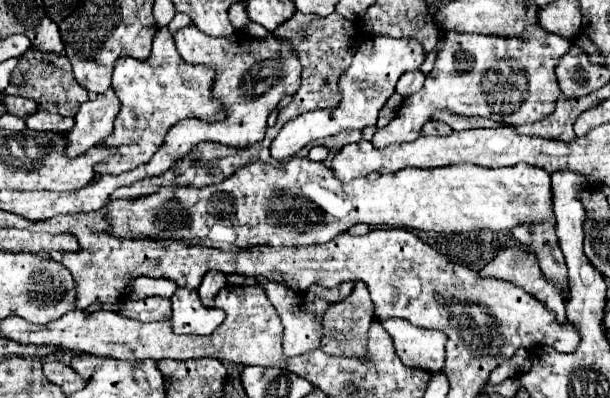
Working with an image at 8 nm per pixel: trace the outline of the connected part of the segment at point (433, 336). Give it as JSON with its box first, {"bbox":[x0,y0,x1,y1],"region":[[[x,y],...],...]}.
{"bbox":[381,320,445,372],"region":[[[383,320],[381,326],[395,342],[395,350],[403,364],[425,368],[427,372],[441,372],[445,366],[444,332],[419,328],[405,320]]]}

